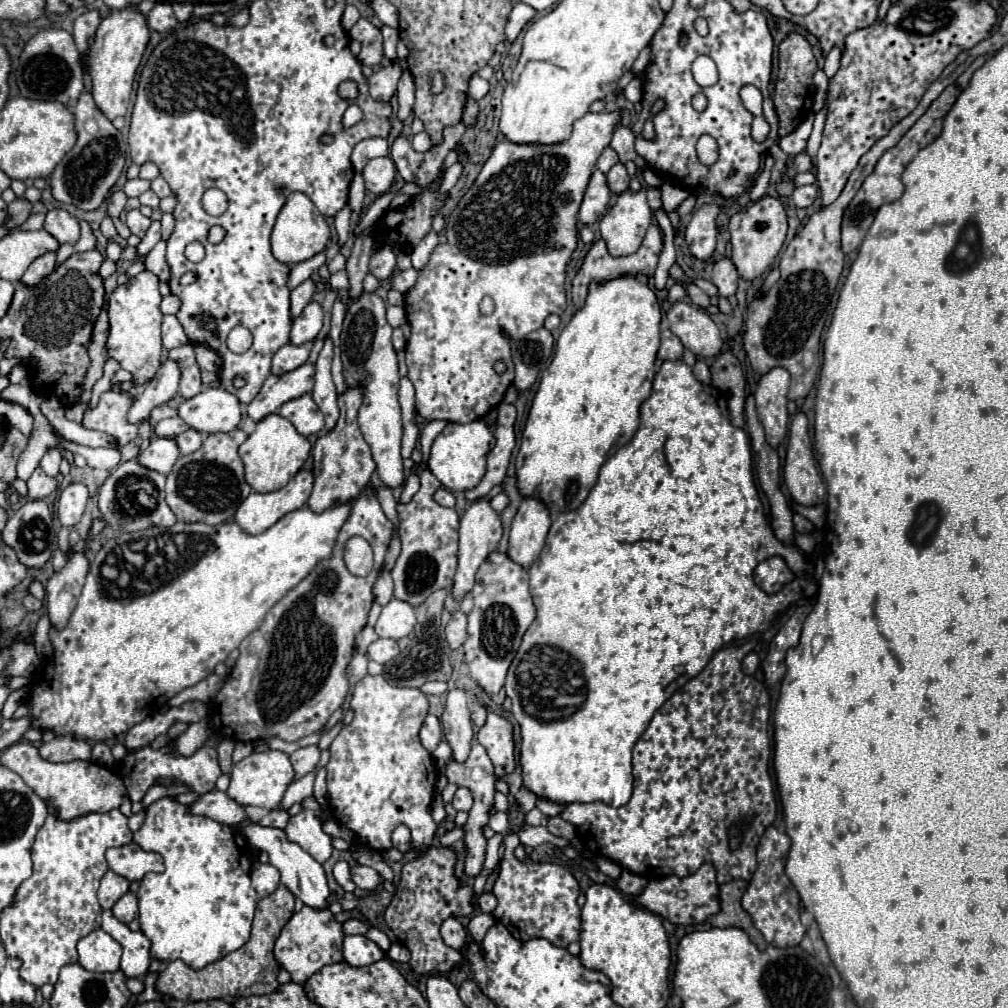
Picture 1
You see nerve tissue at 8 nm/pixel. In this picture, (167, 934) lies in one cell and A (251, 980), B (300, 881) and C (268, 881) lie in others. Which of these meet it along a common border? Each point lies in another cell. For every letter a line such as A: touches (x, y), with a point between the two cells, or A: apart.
A: touches (225, 954)
B: touches (245, 839)
C: touches (251, 881)

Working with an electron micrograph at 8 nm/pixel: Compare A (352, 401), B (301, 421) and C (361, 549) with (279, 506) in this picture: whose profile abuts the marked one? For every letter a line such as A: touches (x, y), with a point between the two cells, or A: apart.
A: touches (313, 485)
B: apart
C: apart

